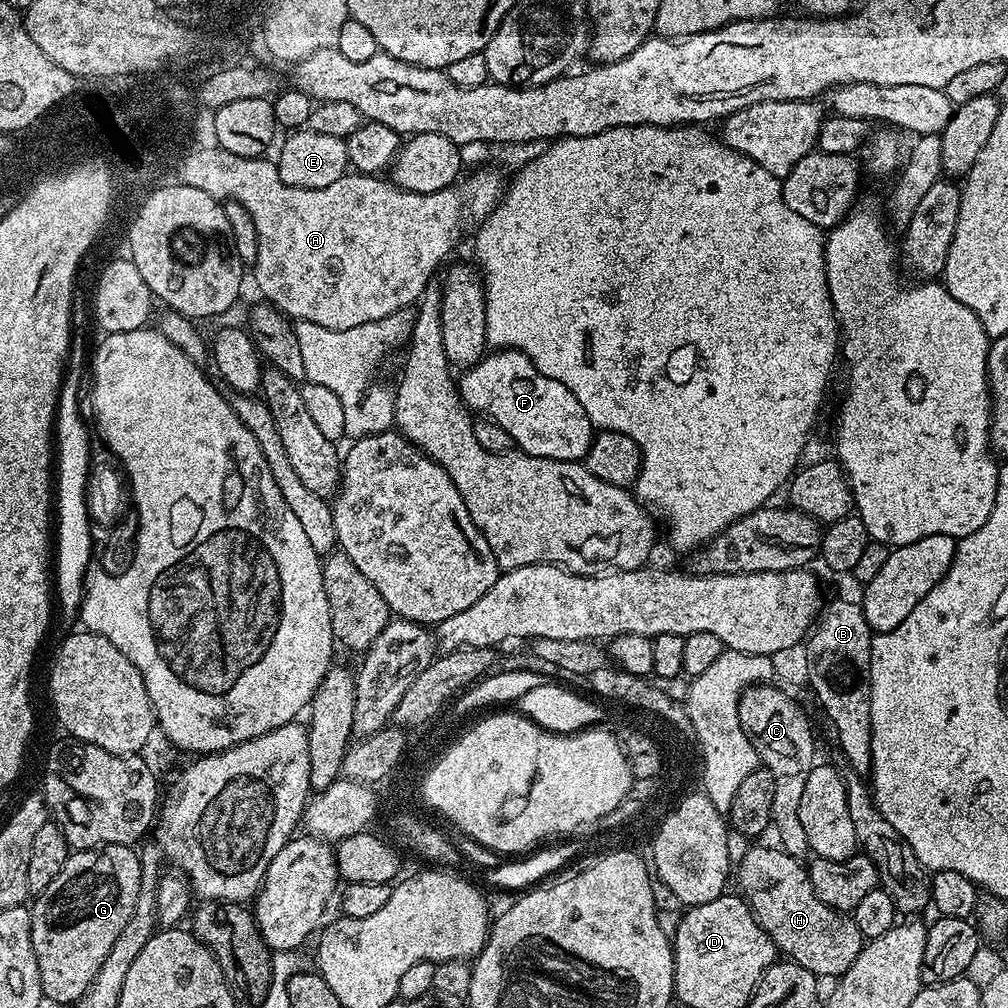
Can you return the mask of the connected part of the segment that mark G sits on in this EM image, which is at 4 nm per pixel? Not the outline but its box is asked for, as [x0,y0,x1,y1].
[31,844,140,1005]

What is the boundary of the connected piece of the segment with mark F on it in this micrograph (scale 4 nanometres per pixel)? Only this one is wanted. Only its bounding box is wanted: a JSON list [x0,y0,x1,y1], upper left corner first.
[458,350,594,462]

